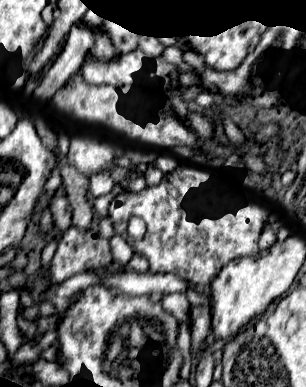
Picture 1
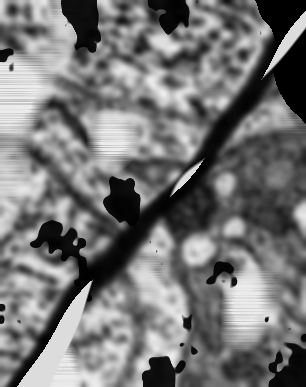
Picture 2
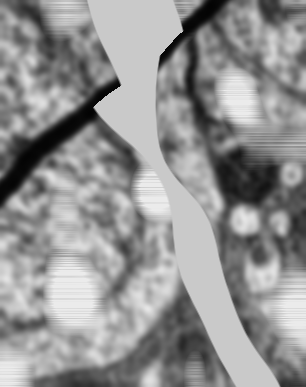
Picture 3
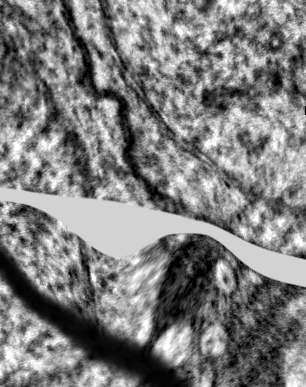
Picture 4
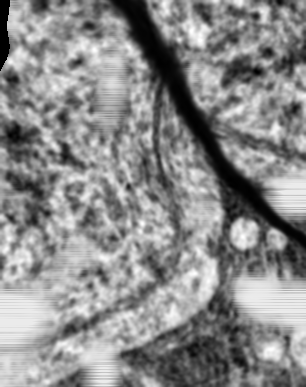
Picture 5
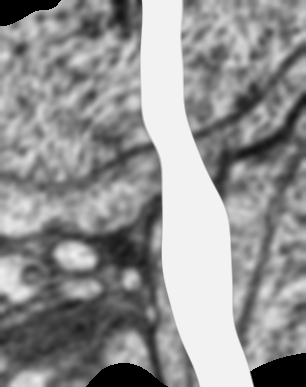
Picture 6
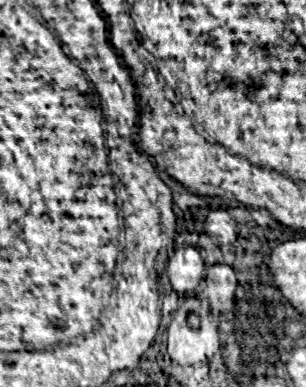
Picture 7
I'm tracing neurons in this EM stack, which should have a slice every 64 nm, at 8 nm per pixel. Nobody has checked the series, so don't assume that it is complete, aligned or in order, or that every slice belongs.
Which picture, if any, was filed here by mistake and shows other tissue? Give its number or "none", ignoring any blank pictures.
1

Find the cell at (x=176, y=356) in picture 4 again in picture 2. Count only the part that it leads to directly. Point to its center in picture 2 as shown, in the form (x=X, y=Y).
(x=197, y=250)

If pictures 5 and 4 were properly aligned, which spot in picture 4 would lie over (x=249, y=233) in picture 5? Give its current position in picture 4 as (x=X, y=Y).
(x=178, y=348)

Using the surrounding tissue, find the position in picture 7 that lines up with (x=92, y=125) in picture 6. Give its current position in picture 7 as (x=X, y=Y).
(x=71, y=204)

